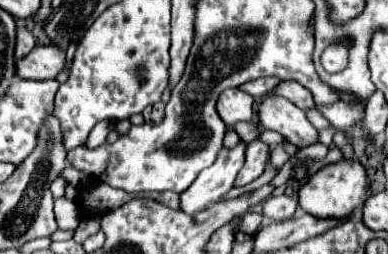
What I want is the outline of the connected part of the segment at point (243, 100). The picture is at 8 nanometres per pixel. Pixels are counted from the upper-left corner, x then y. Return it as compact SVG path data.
M226 89L220 95L216 109L228 127L238 121L250 121L254 115L254 97L240 89Z

